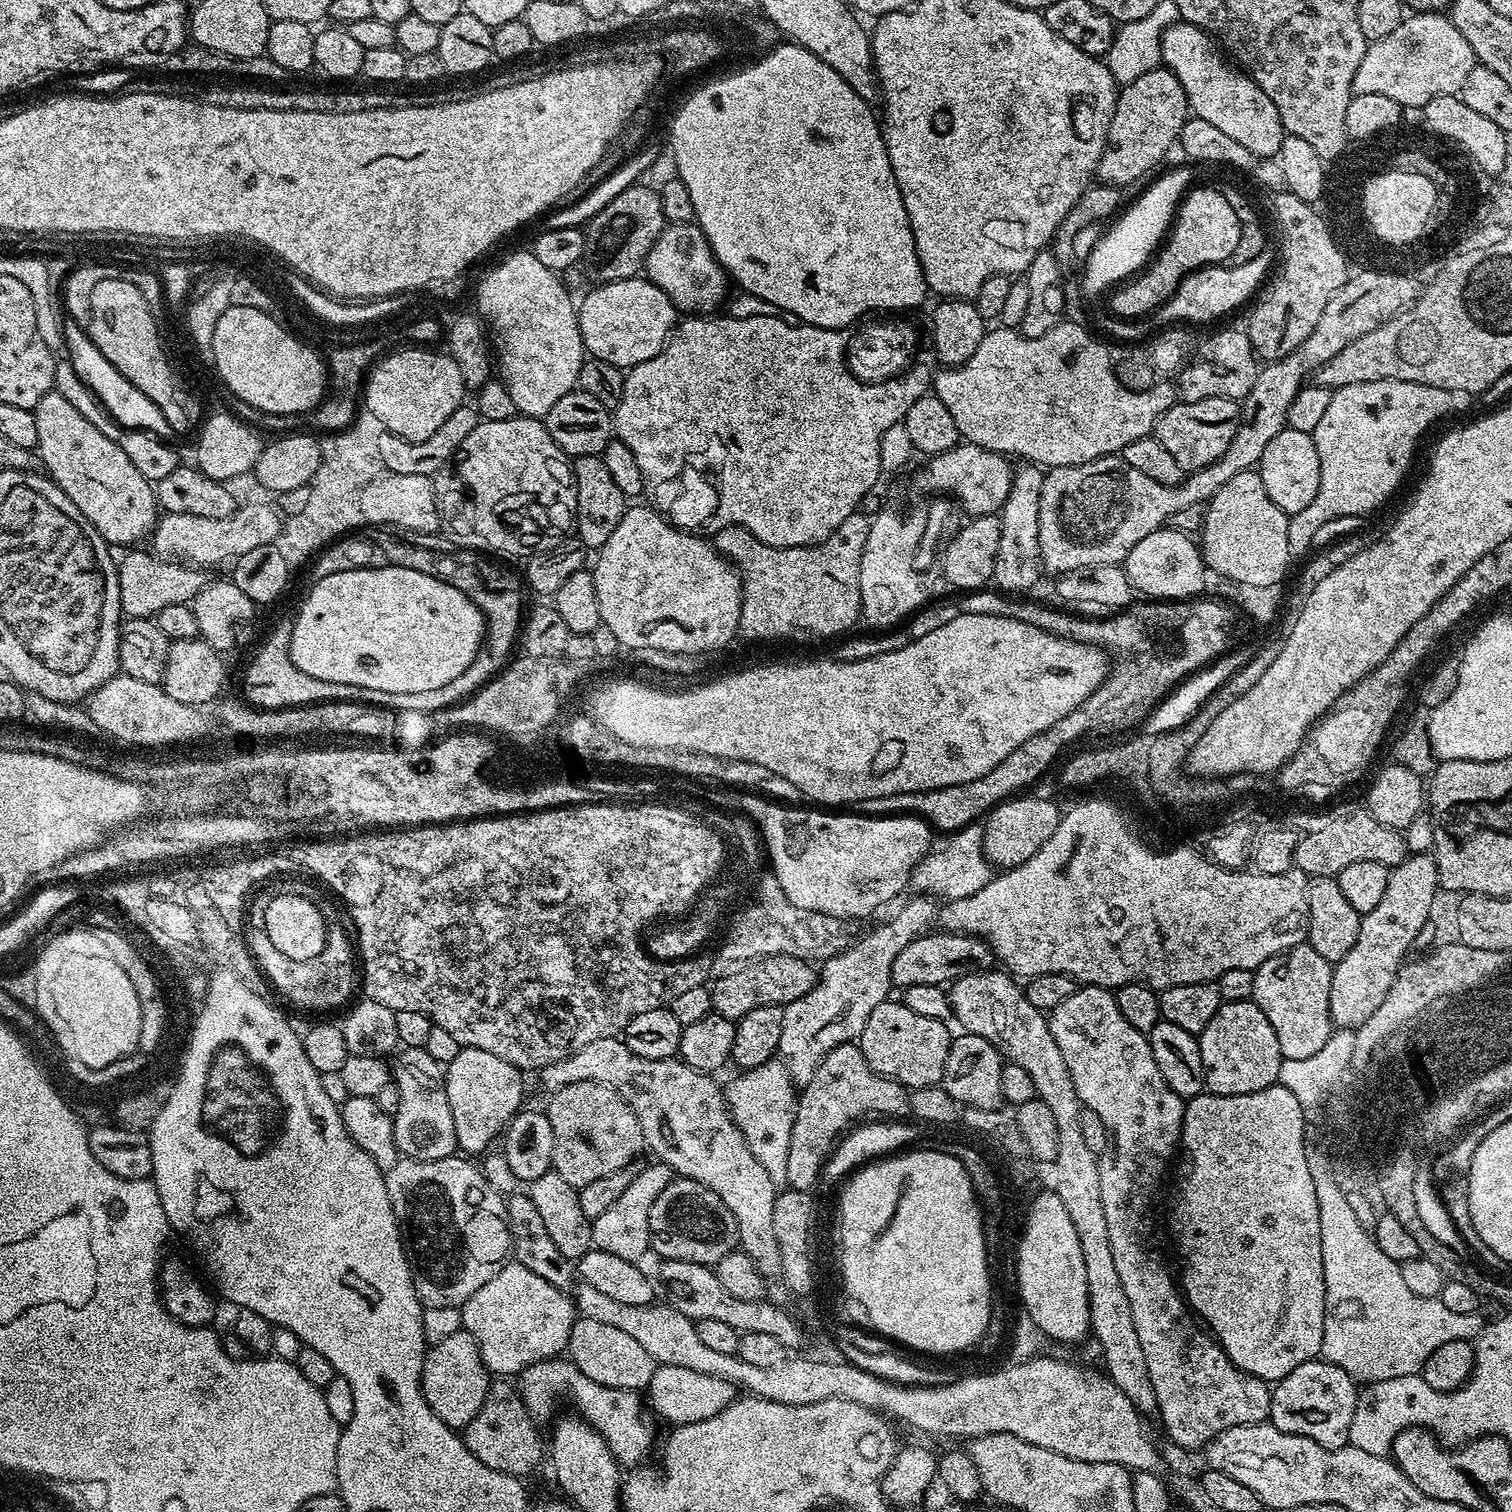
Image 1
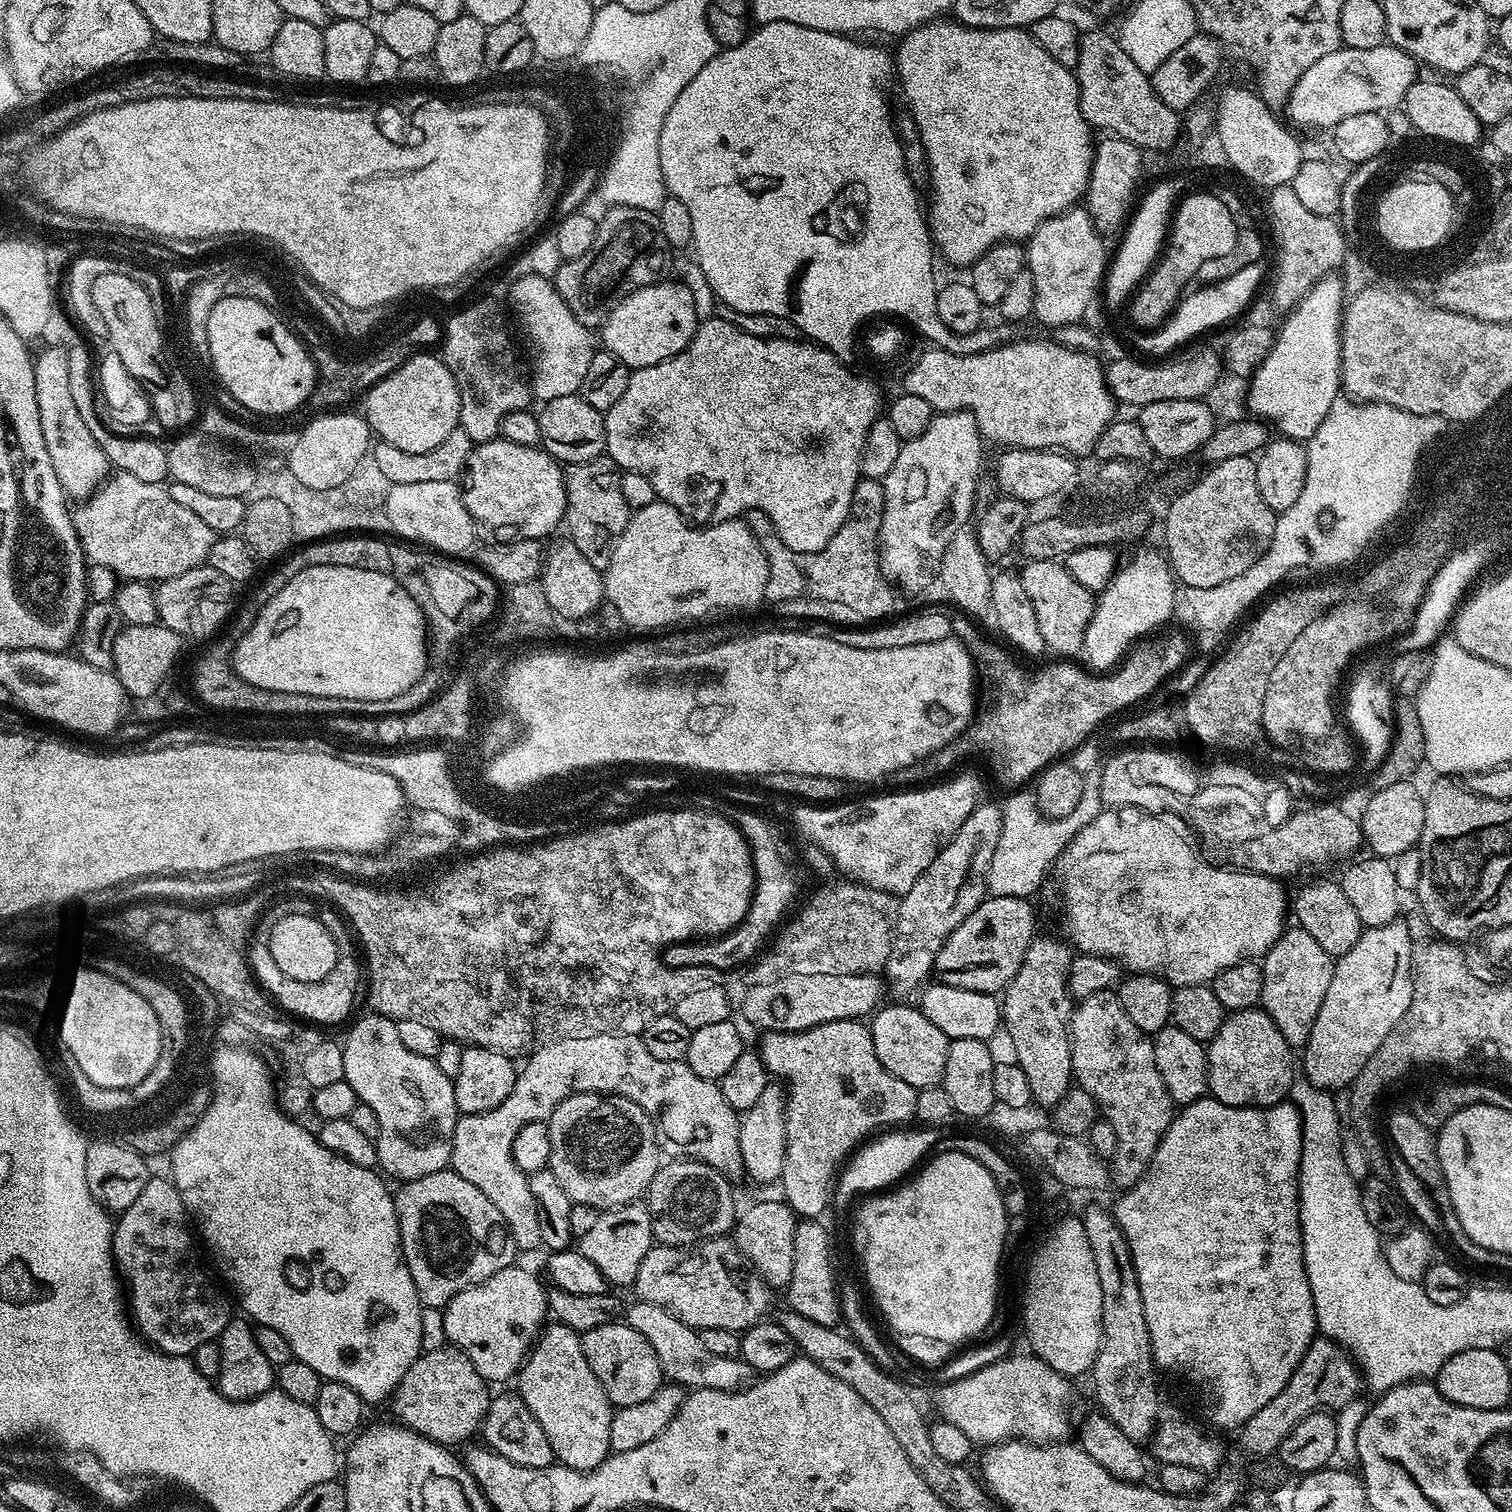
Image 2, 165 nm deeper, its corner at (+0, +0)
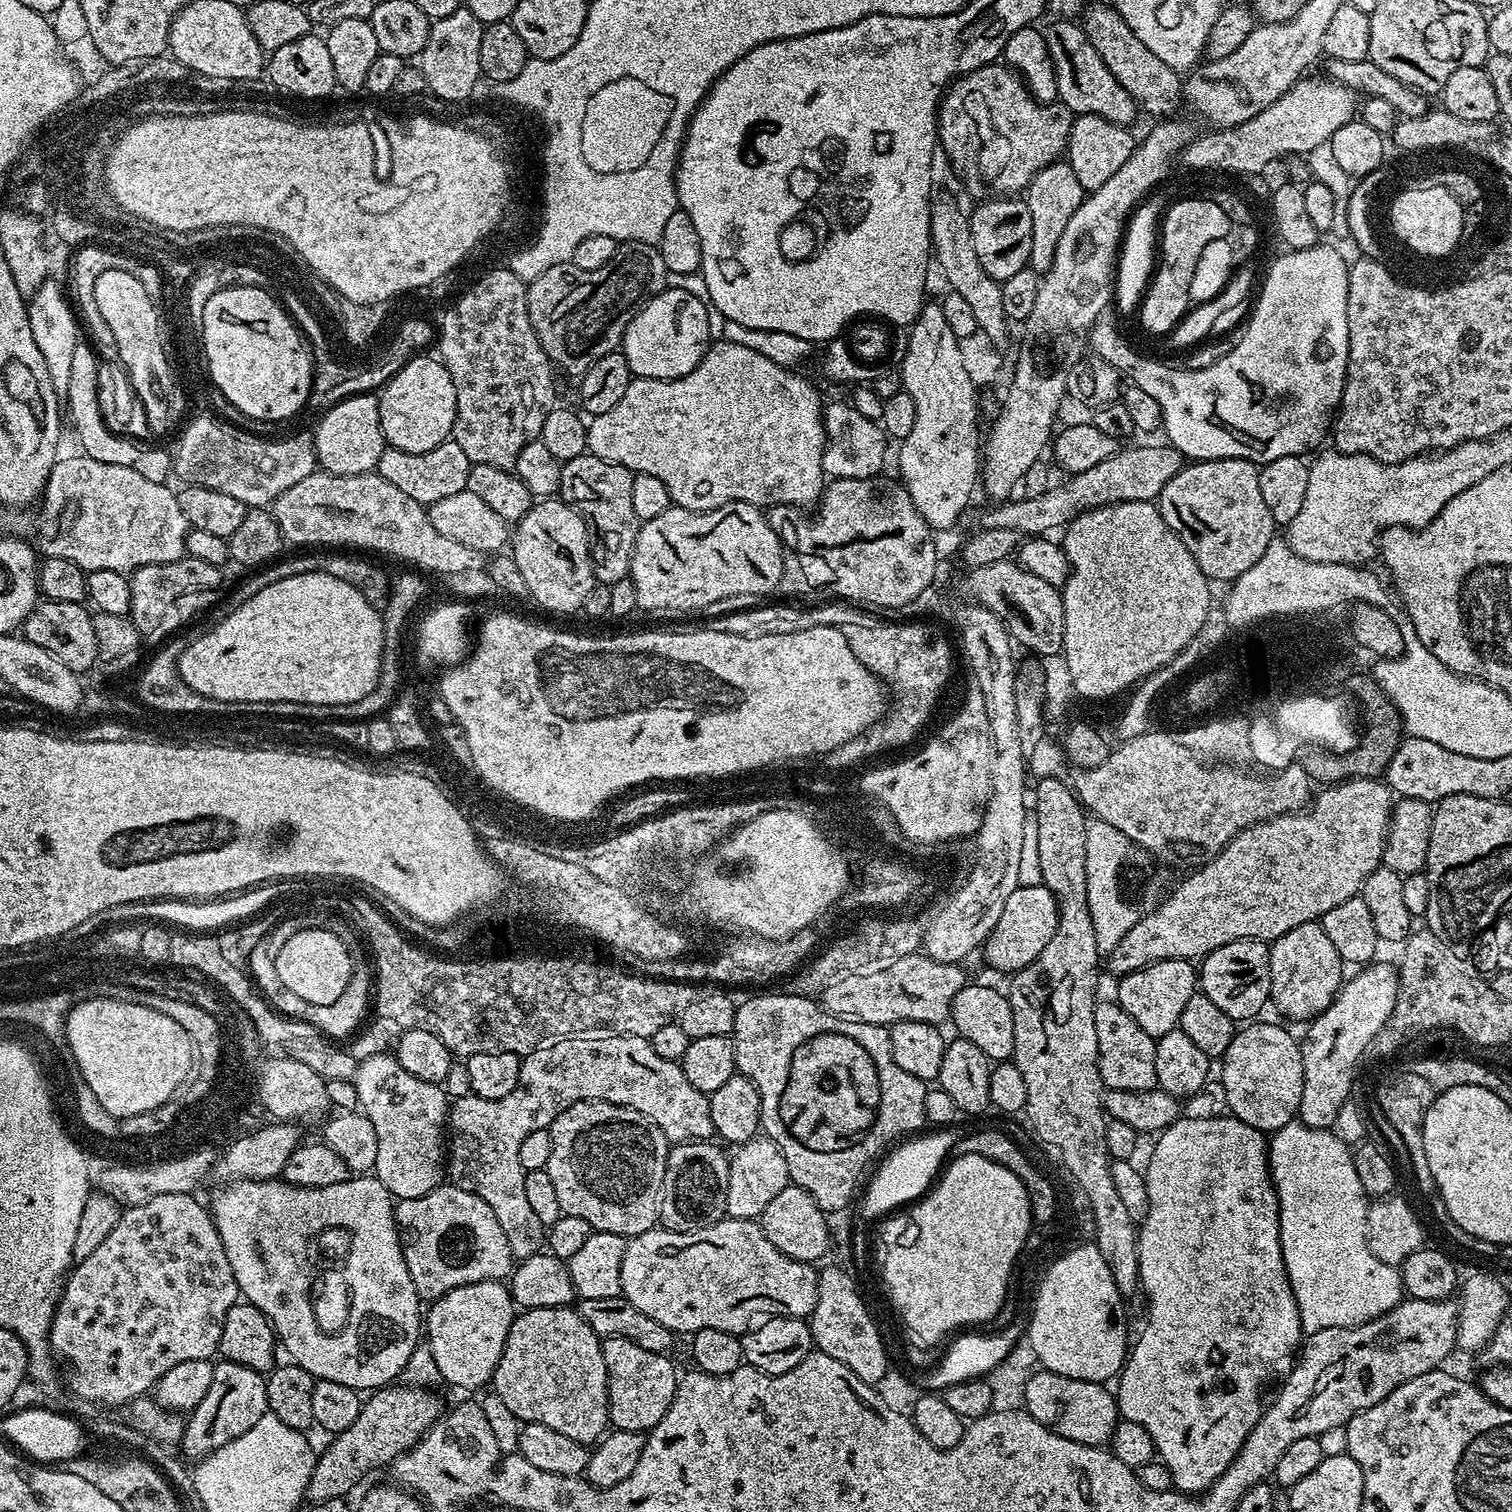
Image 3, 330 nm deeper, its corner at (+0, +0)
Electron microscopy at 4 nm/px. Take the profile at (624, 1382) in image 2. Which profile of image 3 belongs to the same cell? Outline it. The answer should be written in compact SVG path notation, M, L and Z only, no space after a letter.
M610 1338L603 1341L604 1361L608 1371L608 1419L613 1429L634 1430L635 1432L649 1433L670 1410L670 1402L676 1393L678 1371L668 1361L669 1357L663 1352L651 1352L638 1346L638 1342L630 1342L630 1338Z

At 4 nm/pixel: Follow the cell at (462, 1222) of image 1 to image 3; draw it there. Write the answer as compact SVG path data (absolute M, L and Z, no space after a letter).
M445 1182L430 1190L430 1194L422 1194L422 1198L406 1198L399 1201L395 1210L404 1246L406 1270L410 1270L416 1293L425 1301L439 1300L458 1286L477 1284L483 1280L503 1281L511 1273L514 1257L510 1242L506 1242L506 1234L502 1234L502 1226L498 1226L494 1210L490 1210L490 1206L482 1202L482 1198L470 1194L470 1190L462 1190L456 1184Z

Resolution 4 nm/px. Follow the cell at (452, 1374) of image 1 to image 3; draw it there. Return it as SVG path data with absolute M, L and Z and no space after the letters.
M407 1382L377 1388L369 1396L372 1397L369 1400L367 1397L361 1403L360 1413L358 1418L354 1418L354 1423L346 1426L346 1430L335 1433L331 1437L332 1445L321 1454L317 1464L315 1461L311 1465L308 1489L304 1492L304 1499L309 1505L347 1497L347 1492L367 1472L372 1472L383 1464L384 1467L391 1465L403 1452L409 1452L432 1429L446 1408L436 1390L428 1386L413 1386Z

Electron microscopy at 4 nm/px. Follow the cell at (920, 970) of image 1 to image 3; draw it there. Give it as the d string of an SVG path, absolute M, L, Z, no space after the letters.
M1043 882L1020 886L1014 890L1014 894L1010 894L1010 898L1006 898L1006 906L1002 906L1002 918L998 918L998 924L984 941L982 953L984 952L990 967L1015 974L1030 966L1030 962L1042 954L1057 926L1058 906L1050 889Z

